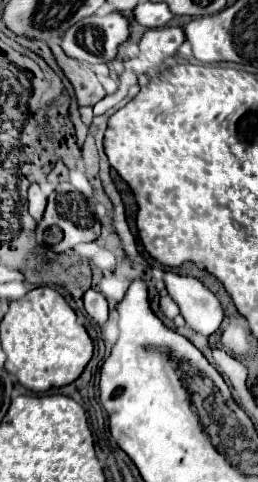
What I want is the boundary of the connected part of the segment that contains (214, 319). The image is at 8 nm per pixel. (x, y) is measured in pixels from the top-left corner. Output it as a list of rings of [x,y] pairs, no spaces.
[[[172,271],[164,273],[168,295],[180,307],[186,323],[200,335],[212,335],[222,323],[222,307],[216,295],[194,277],[182,277]]]

